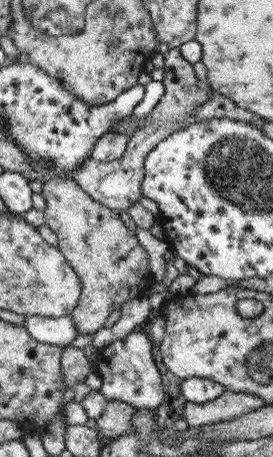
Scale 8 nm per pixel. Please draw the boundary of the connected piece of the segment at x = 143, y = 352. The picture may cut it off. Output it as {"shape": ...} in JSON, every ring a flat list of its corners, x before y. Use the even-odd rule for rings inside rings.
{"shape":[[140,328,104,347,102,356,106,358,106,364,95,364,95,368,103,380,98,391,107,401,122,401,132,407,146,410,156,409,162,404,164,384,154,363,150,339,145,328]]}

